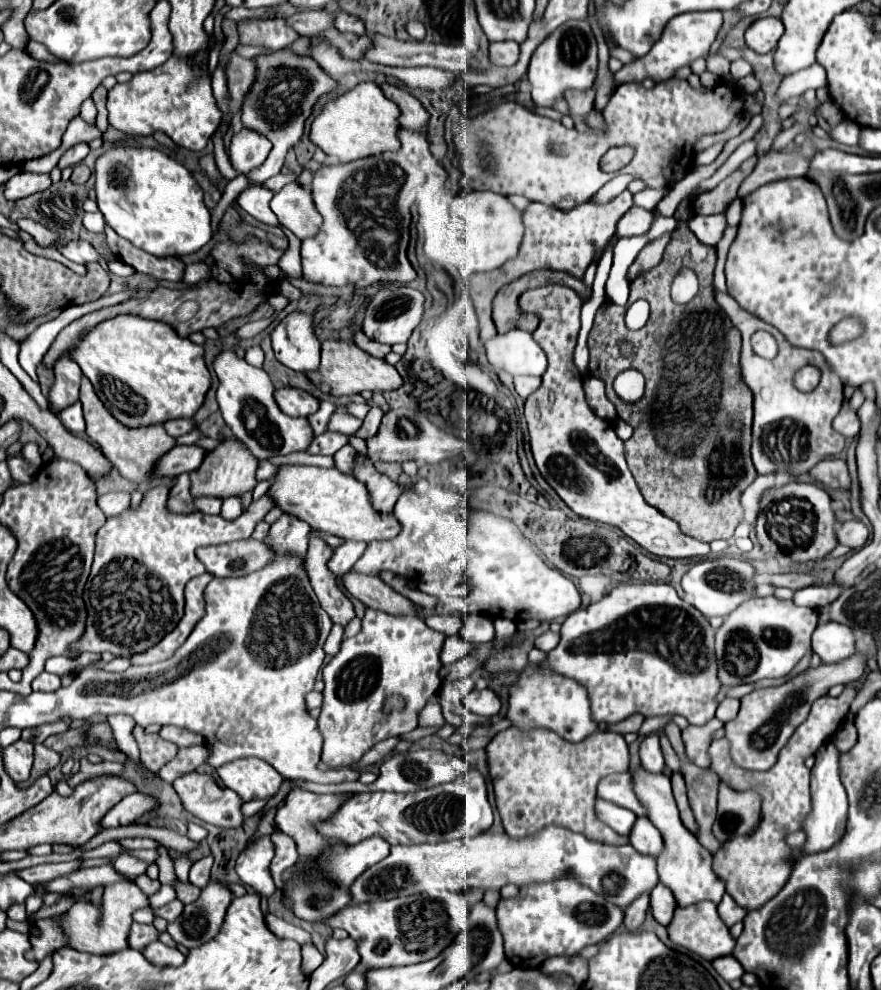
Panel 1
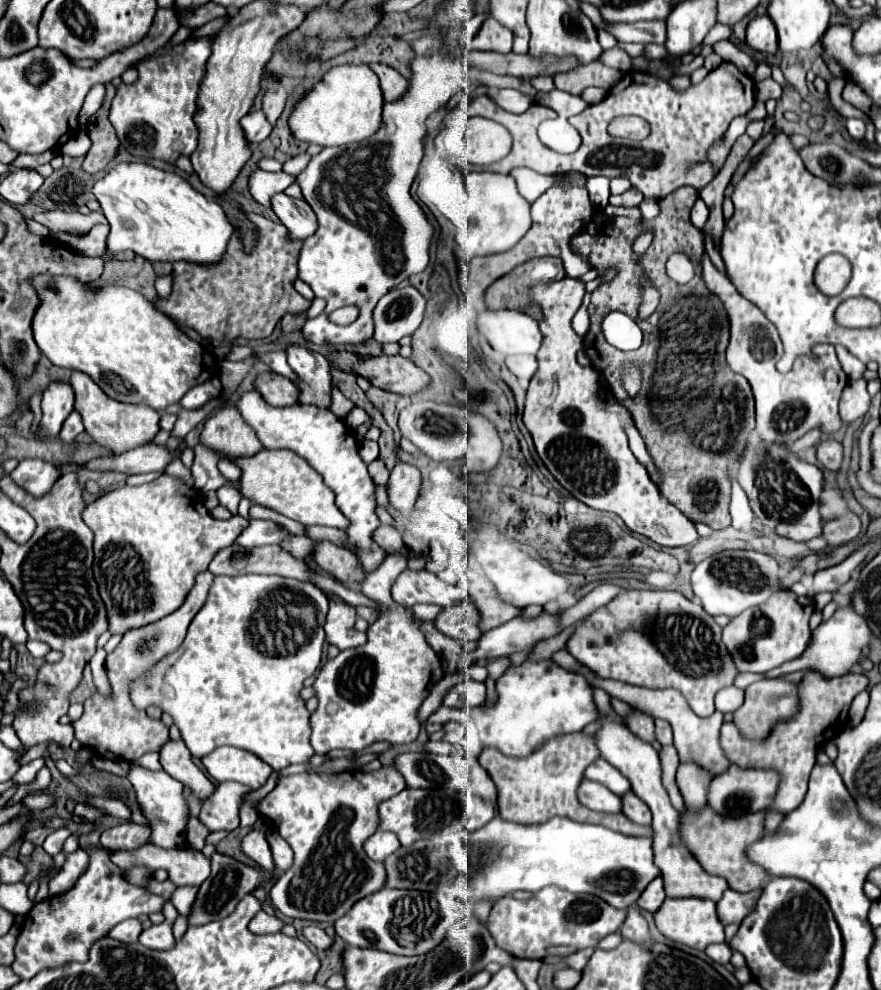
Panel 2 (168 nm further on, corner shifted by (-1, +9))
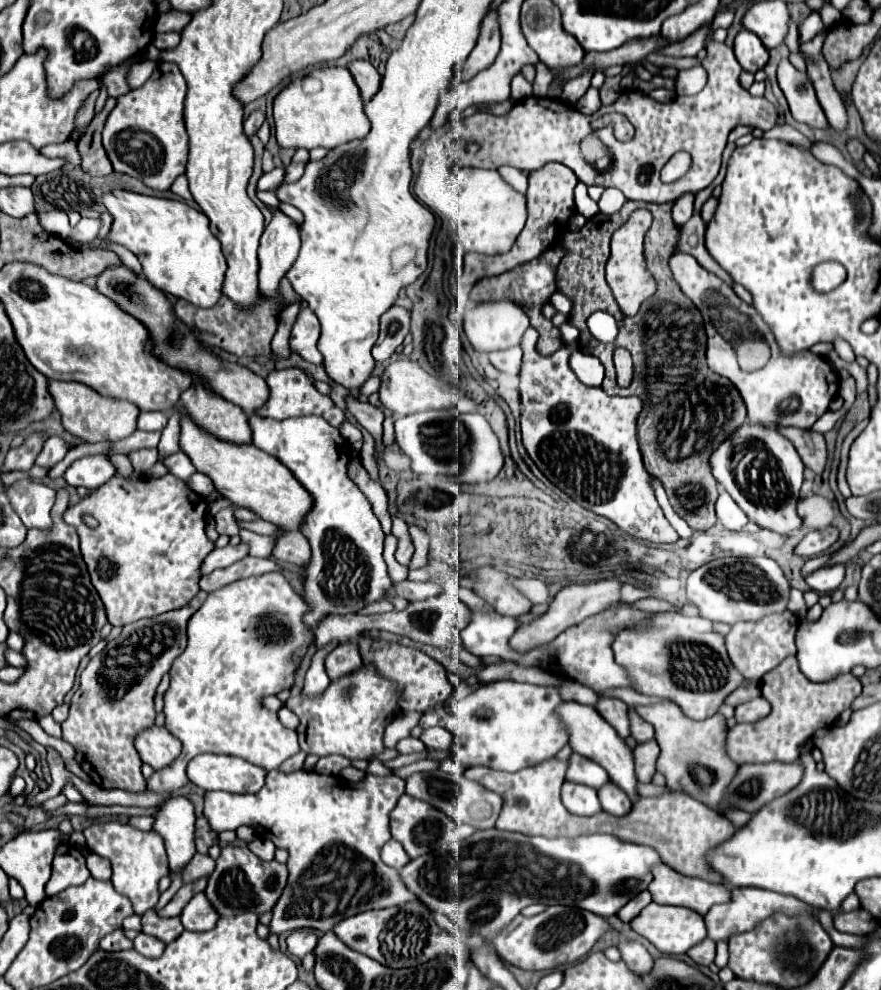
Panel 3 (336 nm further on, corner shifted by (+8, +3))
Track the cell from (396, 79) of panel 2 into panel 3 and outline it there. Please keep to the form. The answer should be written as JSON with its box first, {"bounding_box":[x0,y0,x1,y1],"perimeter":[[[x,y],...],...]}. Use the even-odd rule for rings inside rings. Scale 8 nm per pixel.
{"bounding_box":[349,60,381,102],"perimeter":[[[351,60],[349,62],[349,72],[353,74],[357,88],[361,92],[361,100],[369,102],[371,96],[379,90],[381,84],[381,74],[375,70],[375,66],[367,60]]]}

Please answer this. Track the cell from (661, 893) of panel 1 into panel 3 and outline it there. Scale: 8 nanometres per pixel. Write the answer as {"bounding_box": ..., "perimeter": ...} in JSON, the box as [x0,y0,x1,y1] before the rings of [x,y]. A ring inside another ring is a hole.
{"bounding_box":[617,890,651,922],"perimeter":[[[643,890],[643,892],[637,894],[633,900],[629,900],[629,902],[617,912],[617,916],[619,916],[623,922],[631,922],[631,920],[633,920],[649,902],[651,902],[649,890]]]}

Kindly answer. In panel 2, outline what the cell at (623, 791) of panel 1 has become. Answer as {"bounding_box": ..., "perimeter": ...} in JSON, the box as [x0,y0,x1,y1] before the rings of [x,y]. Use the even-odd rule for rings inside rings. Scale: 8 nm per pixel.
{"bounding_box":[584,758,630,796],"perimeter":[[[598,758],[594,764],[590,764],[584,772],[584,778],[600,782],[602,786],[606,786],[608,790],[612,790],[618,796],[624,796],[626,792],[630,792],[630,782],[626,776],[622,776],[612,764],[608,764],[606,760]]]}

